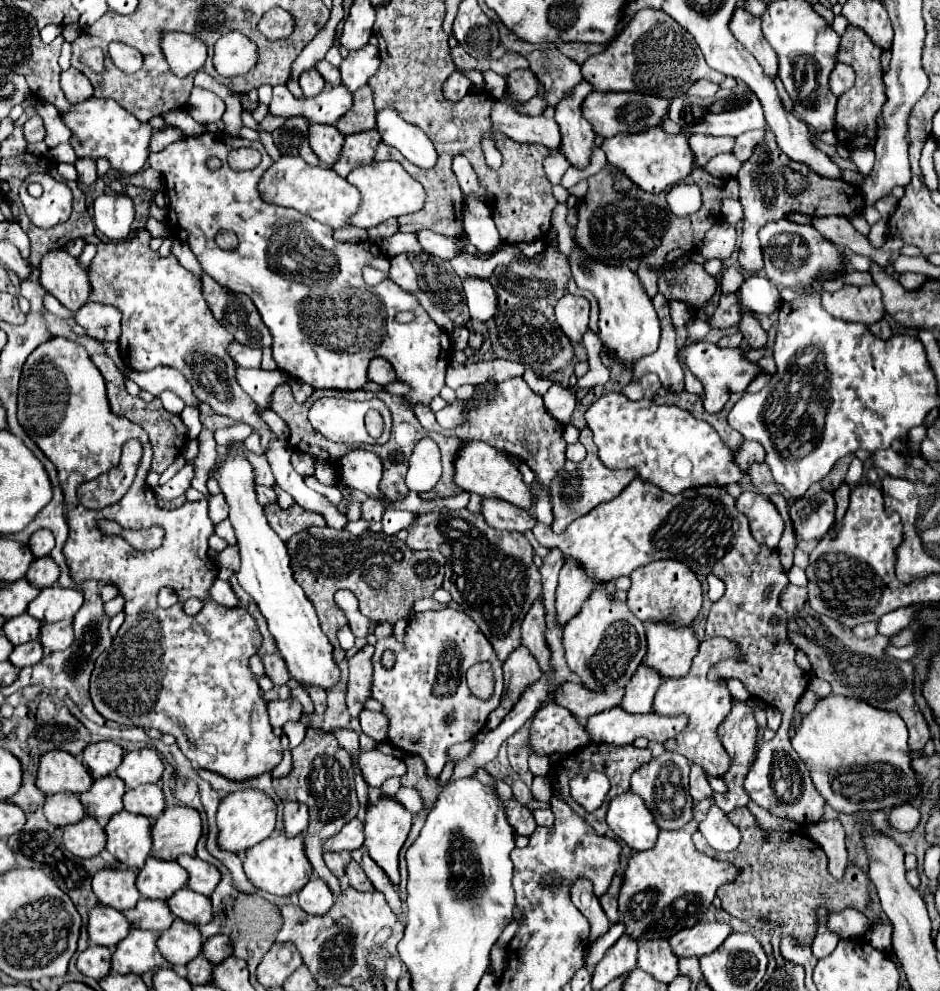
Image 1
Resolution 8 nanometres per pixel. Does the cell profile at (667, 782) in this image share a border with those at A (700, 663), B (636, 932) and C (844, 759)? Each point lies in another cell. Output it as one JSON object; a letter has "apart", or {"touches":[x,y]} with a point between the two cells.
{"A":{"touches":[680,754]},"B":{"touches":[680,827]},"C":"apart"}

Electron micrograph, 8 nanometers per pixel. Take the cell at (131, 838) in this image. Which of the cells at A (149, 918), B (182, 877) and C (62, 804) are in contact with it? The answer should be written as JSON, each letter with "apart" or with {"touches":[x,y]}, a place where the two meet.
{"A":"apart","B":{"touches":[144,863]},"C":"apart"}

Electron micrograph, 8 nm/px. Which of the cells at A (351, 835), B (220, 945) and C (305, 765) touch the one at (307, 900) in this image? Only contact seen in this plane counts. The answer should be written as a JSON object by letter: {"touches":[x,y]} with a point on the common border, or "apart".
{"A":"apart","B":"apart","C":{"touches":[326,883]}}

